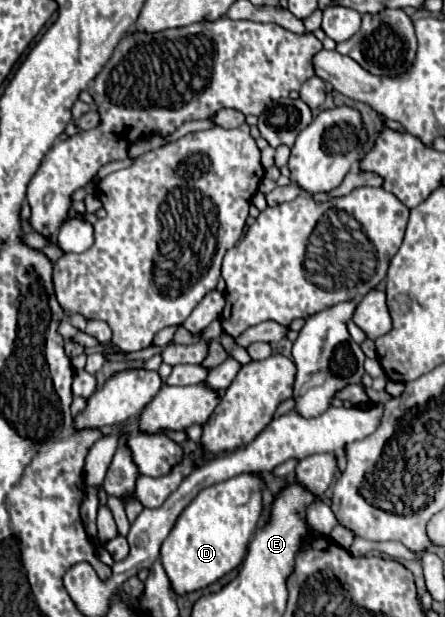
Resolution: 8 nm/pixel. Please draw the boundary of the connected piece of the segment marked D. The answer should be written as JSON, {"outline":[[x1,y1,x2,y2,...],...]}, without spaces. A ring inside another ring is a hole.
{"outline":[[240,473,202,489,192,499,192,503,180,513,160,549,160,561,174,593,182,595,198,591,242,563,250,535,254,533,264,509,266,489,268,487,262,477,254,473]]}

